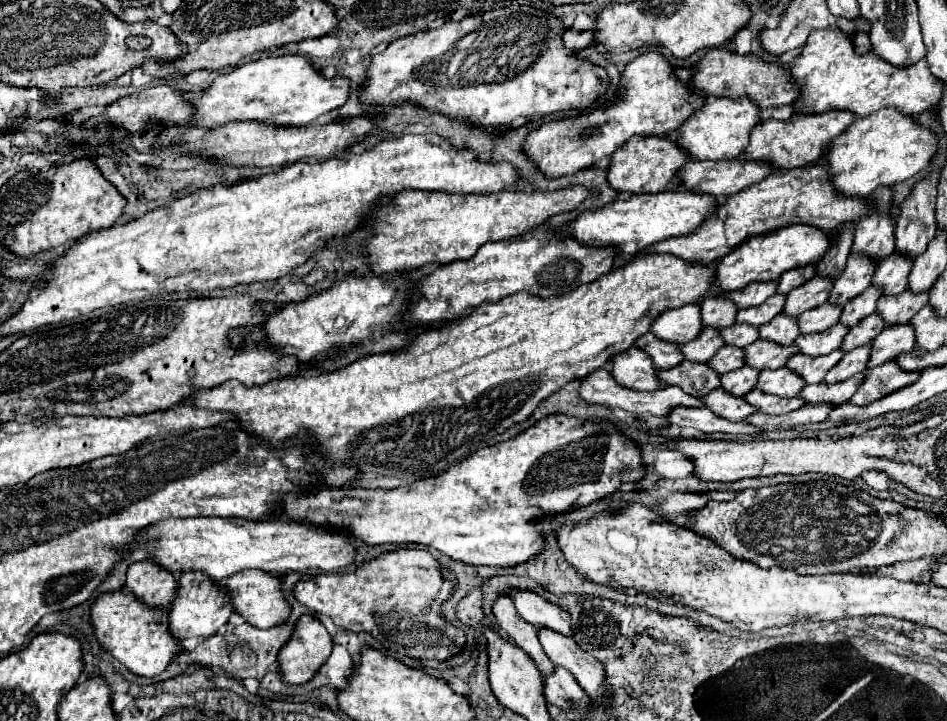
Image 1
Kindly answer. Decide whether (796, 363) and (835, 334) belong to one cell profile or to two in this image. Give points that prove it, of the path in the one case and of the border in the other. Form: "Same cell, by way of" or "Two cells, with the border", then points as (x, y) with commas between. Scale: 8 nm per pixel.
Two cells, with the border (799, 352), (803, 353), (804, 355), (807, 355), (808, 357), (816, 358), (829, 355), (830, 353), (836, 351), (836, 349), (840, 348)

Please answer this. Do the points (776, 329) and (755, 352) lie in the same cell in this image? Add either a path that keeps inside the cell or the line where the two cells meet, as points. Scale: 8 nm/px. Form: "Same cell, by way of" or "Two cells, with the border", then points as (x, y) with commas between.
Two cells, with the border (759, 338), (761, 340), (771, 341), (773, 344), (783, 345), (784, 347), (789, 347), (790, 345), (794, 344)

